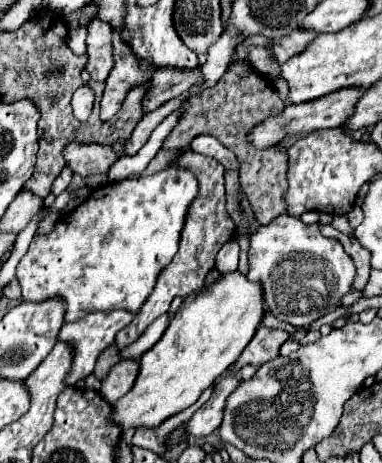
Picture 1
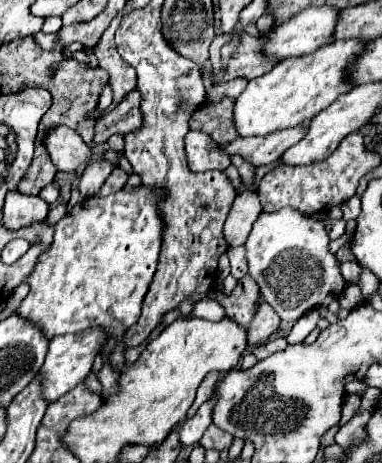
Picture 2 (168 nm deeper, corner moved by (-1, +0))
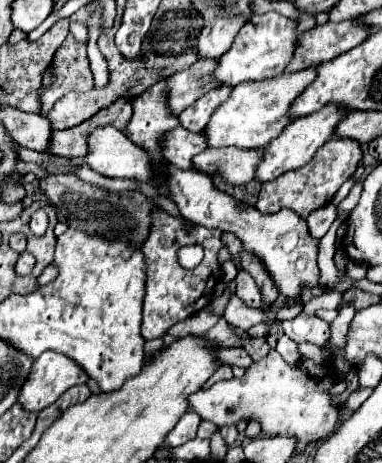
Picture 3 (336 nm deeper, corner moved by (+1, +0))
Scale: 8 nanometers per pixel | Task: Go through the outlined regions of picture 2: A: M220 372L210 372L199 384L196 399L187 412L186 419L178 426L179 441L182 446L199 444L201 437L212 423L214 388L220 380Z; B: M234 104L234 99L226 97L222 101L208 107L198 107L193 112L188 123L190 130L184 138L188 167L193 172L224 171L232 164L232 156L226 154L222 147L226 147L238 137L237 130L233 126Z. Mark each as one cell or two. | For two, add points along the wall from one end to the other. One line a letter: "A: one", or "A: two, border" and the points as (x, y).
A: two, border (212, 397), (205, 400), (190, 417), (186, 418)
B: two, border (190, 130), (202, 130), (221, 148)

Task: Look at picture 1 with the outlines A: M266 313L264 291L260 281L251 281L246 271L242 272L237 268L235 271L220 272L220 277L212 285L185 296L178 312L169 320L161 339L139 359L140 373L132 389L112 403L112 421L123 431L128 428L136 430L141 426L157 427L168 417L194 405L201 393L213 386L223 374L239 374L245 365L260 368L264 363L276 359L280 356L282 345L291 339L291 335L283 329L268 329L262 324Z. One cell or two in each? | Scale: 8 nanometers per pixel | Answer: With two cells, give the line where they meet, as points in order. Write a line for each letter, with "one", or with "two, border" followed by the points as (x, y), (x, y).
A: two, border (261, 323), (237, 358), (226, 369), (227, 372)

